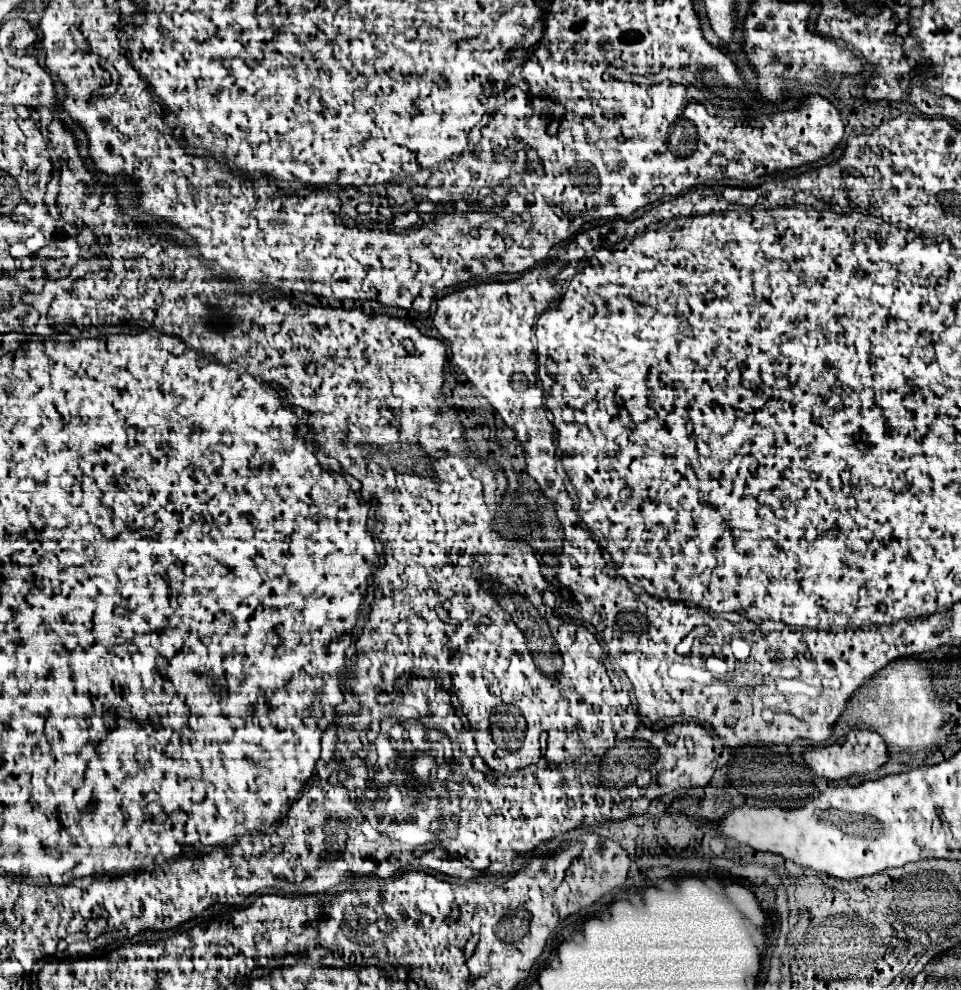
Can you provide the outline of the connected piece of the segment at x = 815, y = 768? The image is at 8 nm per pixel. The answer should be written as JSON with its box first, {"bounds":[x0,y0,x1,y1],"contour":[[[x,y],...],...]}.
{"bounds":[802,730,888,780],"contour":[[[850,730],[844,744],[806,748],[802,752],[802,758],[814,774],[826,776],[830,780],[842,780],[842,778],[848,778],[852,774],[878,770],[888,760],[888,754],[886,754],[886,744],[878,732],[874,732],[874,730]]]}

